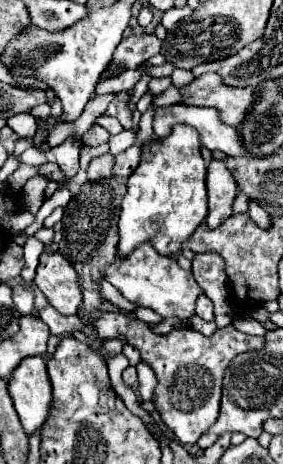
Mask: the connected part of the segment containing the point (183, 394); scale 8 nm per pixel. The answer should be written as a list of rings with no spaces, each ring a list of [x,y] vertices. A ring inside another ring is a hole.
[[[78,310],[78,316],[96,328],[100,338],[114,338],[122,336],[128,344],[132,344],[140,356],[142,362],[146,362],[156,378],[158,386],[154,392],[156,408],[162,416],[162,422],[174,432],[174,436],[182,444],[196,444],[208,426],[212,426],[218,418],[218,406],[220,406],[220,390],[222,390],[222,378],[230,362],[240,352],[250,350],[262,350],[264,338],[262,336],[250,336],[234,328],[234,324],[228,324],[226,328],[218,328],[212,336],[202,336],[190,326],[174,328],[170,334],[156,334],[152,328],[136,318],[130,318],[126,312],[104,312],[100,318],[92,320],[86,310]]]

